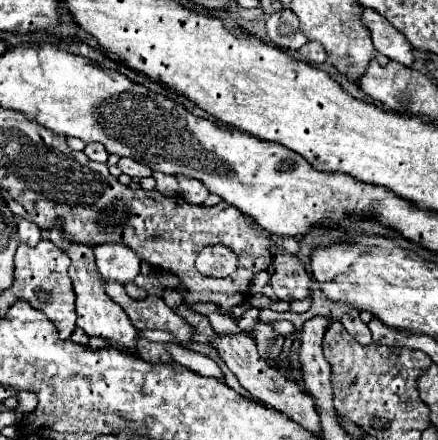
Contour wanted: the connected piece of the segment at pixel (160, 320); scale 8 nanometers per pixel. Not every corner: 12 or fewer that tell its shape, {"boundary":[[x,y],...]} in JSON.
{"boundary":[[104,279],[104,291],[136,329],[172,331],[182,345],[192,327],[160,297],[134,301],[122,283]]}

